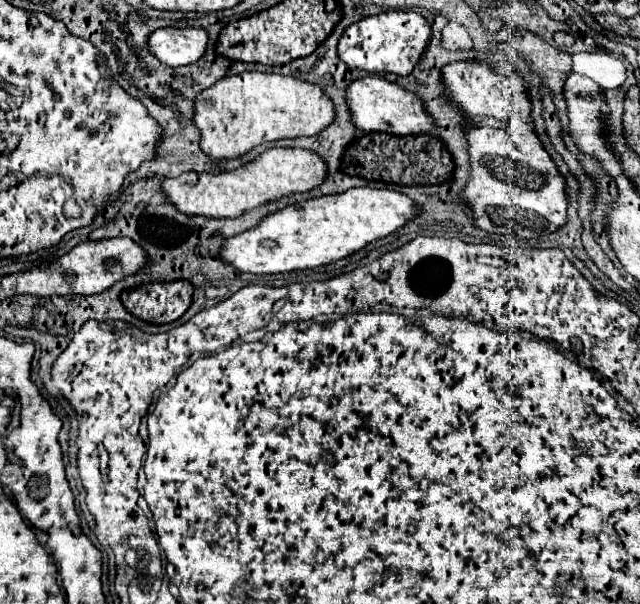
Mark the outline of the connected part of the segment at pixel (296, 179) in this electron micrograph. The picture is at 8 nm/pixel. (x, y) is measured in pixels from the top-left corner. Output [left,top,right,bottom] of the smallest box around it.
[163,148,327,218]

